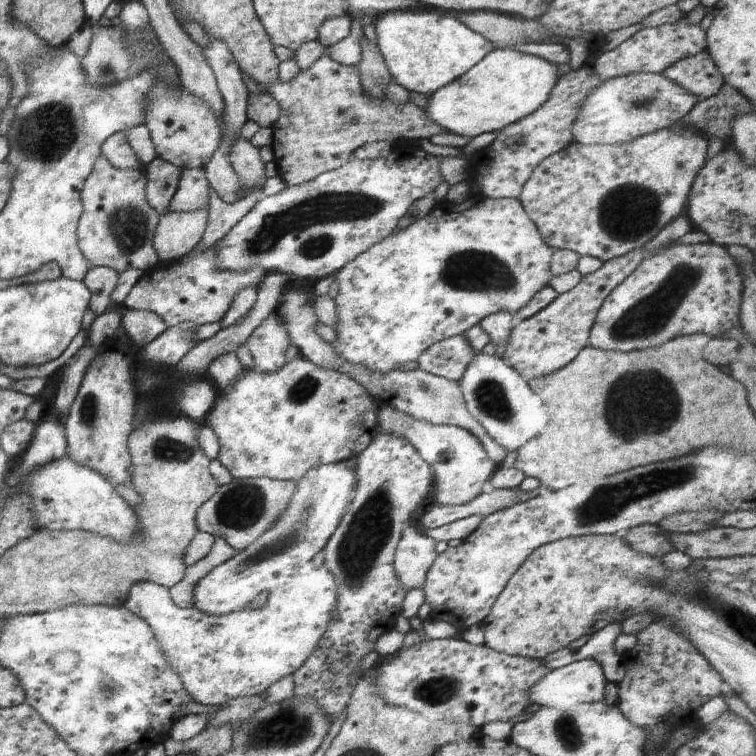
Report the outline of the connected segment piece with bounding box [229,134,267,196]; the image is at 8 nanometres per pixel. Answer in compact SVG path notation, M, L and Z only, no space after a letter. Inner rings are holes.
M241 134L233 140L233 145L229 150L229 159L236 174L243 182L243 196L255 187L262 177L266 181L265 162L261 159L259 148L244 139Z

